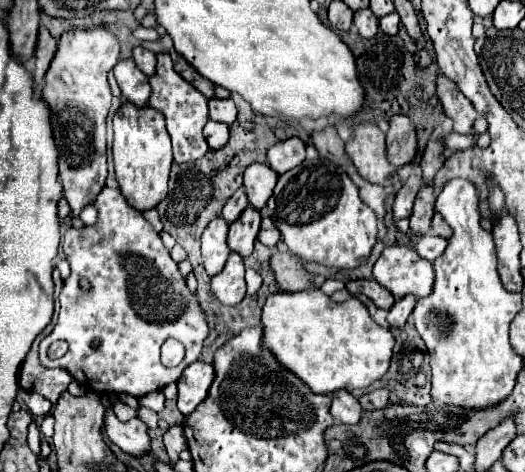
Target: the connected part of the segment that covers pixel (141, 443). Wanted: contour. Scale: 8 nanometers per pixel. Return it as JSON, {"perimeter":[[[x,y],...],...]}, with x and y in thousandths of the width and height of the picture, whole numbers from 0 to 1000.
{"perimeter":[[[206,869],[202,873],[202,919],[206,928],[229,945],[236,958],[251,962],[251,966],[278,966],[286,962],[286,924],[282,924],[282,907],[270,890],[251,886],[248,894],[225,894],[225,886],[217,886],[217,873]]]}

